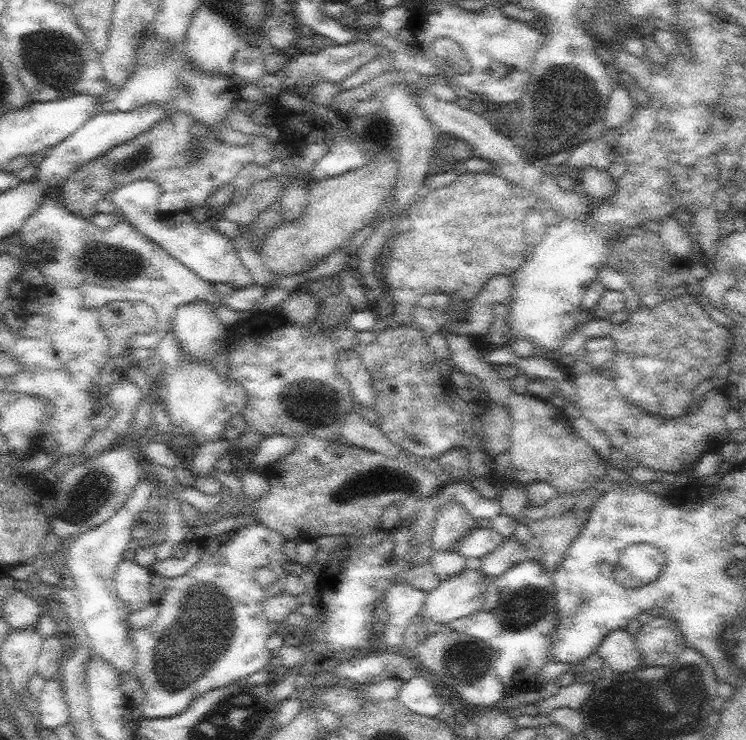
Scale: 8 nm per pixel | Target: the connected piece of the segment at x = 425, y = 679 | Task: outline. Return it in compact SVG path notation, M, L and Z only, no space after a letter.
M419 674L402 685L398 700L416 714L435 717L442 712L444 706L444 700L436 691L437 685L432 675Z

